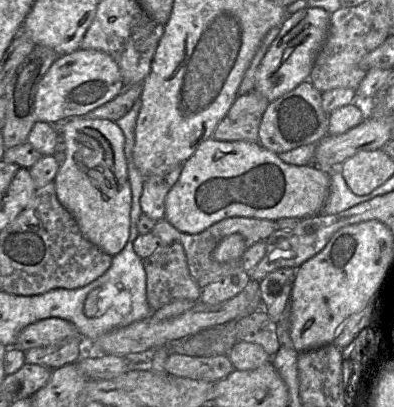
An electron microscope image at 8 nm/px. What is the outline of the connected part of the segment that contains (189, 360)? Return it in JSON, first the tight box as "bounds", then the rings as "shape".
{"bounds":[165,352,233,382],"shape":[[[171,352],[165,362],[165,373],[169,375],[209,382],[217,382],[233,370],[227,354],[199,357]]]}

